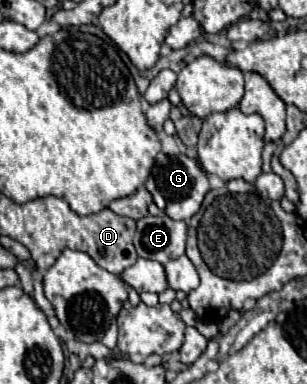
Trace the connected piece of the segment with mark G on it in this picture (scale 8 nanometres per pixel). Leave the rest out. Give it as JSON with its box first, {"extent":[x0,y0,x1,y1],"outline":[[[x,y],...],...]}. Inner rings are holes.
{"extent":[146,155,210,223],"outline":[[[160,155],[150,171],[150,177],[146,179],[146,189],[150,191],[154,201],[156,201],[156,193],[164,199],[164,211],[170,219],[180,219],[188,223],[192,215],[200,209],[204,195],[210,191],[210,183],[196,159],[188,155],[178,155],[178,157]]]}

